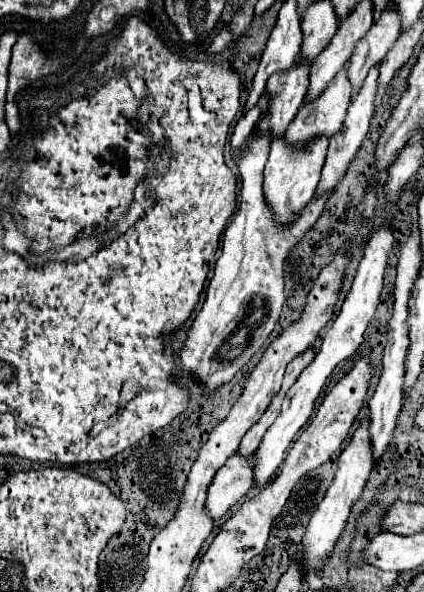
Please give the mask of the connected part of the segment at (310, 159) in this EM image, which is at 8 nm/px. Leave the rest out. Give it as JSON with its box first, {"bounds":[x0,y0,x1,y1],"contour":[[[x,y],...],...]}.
{"bounds":[263,139,329,229],"contour":[[[285,139],[271,143],[269,161],[263,171],[263,175],[265,175],[263,195],[265,195],[267,207],[273,213],[275,223],[281,229],[291,229],[295,225],[295,221],[301,217],[303,209],[309,205],[315,185],[319,183],[319,173],[323,169],[323,161],[327,155],[327,145],[329,145],[329,141],[315,141],[315,145],[311,145],[311,149],[293,151],[287,147]]]}

